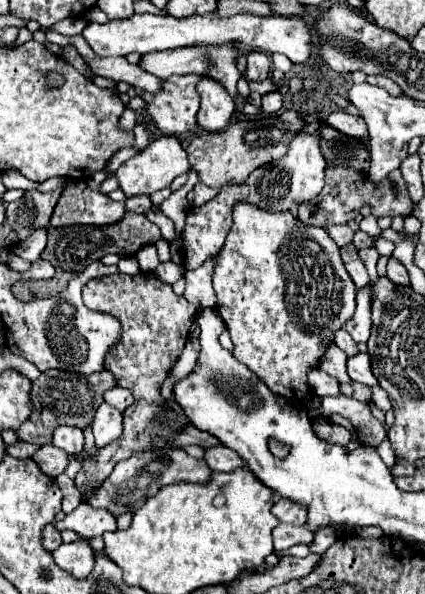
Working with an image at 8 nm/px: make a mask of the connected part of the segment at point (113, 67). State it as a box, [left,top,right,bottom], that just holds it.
[46,30,162,92]

